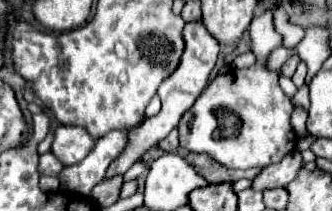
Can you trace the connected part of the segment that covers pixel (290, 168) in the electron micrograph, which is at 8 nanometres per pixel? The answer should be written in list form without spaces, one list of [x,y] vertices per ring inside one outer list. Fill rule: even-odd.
[[[310,136],[304,140],[298,140],[294,152],[290,152],[290,156],[284,156],[284,160],[280,164],[270,164],[266,166],[256,178],[254,178],[254,190],[268,190],[268,188],[282,188],[286,184],[290,184],[290,180],[294,180],[294,176],[298,176],[298,170],[304,168],[304,160],[302,160],[302,152],[310,146]]]

